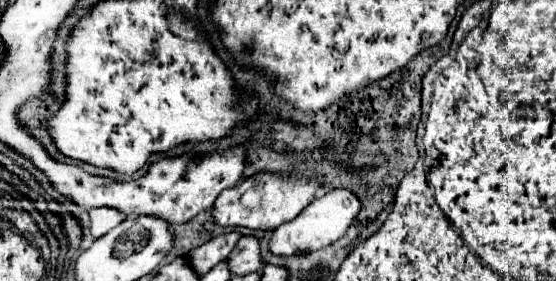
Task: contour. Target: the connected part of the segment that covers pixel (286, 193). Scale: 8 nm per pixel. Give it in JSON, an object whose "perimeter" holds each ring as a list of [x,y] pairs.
{"perimeter":[[[262,172],[256,174],[240,186],[232,186],[228,190],[222,190],[222,194],[216,198],[212,208],[214,224],[226,228],[226,226],[242,226],[250,230],[274,230],[284,222],[294,220],[308,204],[314,200],[314,194],[318,190],[318,180],[290,180],[278,174]]]}

